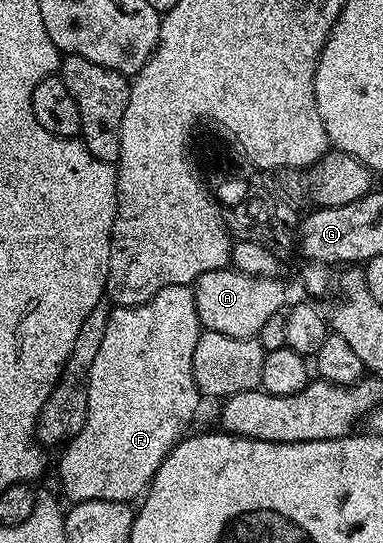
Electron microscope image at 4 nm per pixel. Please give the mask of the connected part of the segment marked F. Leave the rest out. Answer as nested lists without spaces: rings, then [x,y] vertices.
[[[170,285],[161,291],[144,305],[124,305],[115,307],[108,312],[105,323],[105,339],[101,339],[101,347],[97,351],[97,356],[93,358],[93,363],[87,369],[87,394],[89,395],[89,411],[85,419],[85,427],[71,441],[66,442],[62,450],[63,458],[59,461],[59,481],[63,484],[62,496],[68,497],[68,502],[76,503],[85,500],[117,500],[128,503],[142,498],[146,493],[148,485],[155,477],[155,472],[161,467],[161,463],[171,453],[171,448],[183,440],[187,429],[191,425],[191,420],[195,417],[195,412],[199,409],[201,394],[197,383],[193,379],[193,351],[197,348],[197,339],[201,332],[199,316],[195,310],[195,291],[191,285]]]

